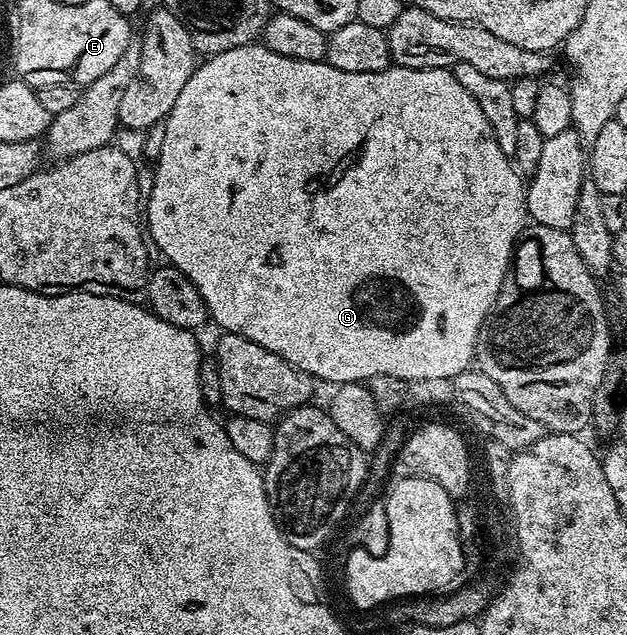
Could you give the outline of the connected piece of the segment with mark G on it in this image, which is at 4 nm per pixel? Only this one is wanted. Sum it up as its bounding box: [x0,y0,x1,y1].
[144,44,528,384]

